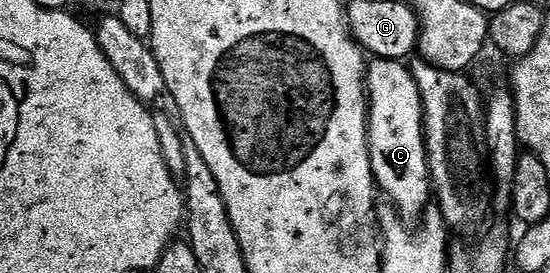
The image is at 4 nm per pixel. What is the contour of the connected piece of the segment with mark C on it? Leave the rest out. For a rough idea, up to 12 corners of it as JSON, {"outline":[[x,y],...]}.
{"outline":[[366,67],[372,178],[406,221],[432,195],[411,68]]}

